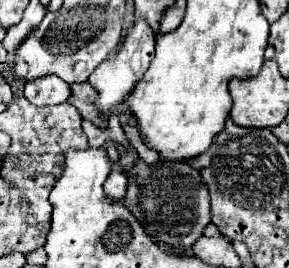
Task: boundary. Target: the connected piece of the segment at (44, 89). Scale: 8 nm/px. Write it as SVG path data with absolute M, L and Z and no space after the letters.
M44 76L42 80L32 80L24 86L24 96L34 106L50 106L62 104L70 96L70 86L58 76Z

